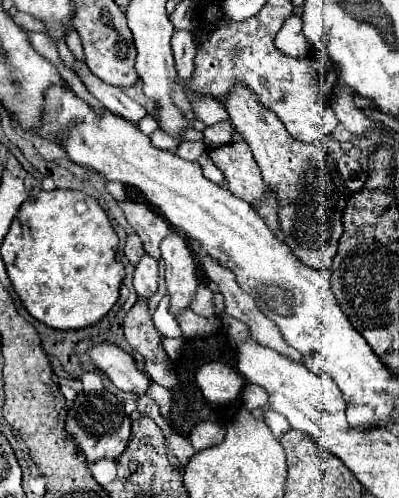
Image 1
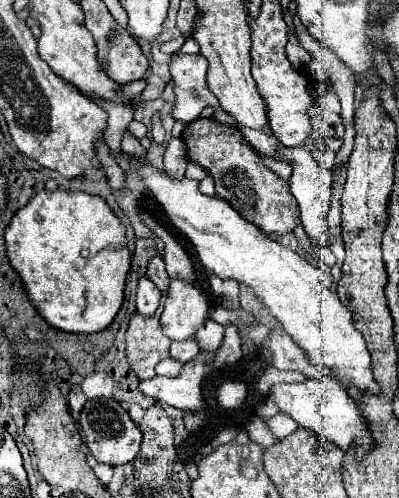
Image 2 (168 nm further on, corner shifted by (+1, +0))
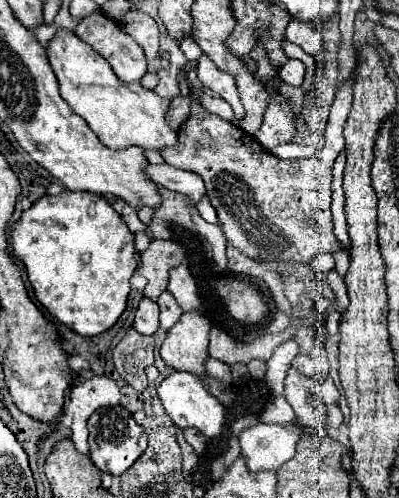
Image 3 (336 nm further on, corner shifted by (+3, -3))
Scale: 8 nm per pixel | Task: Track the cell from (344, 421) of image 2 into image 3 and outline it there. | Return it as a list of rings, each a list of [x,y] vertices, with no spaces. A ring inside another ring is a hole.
[[[325,404],[325,418],[327,418],[329,428],[339,428],[344,421],[339,406],[333,406],[333,404]]]

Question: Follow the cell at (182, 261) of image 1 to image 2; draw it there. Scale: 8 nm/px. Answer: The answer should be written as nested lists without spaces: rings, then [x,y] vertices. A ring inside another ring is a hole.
[[[171,279],[171,289],[161,315],[163,333],[171,341],[193,339],[197,329],[207,321],[207,311],[209,301],[201,291],[181,279]]]

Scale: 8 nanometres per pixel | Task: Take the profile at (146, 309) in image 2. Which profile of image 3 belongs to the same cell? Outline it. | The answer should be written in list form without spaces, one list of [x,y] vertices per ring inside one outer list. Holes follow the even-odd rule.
[[[143,296],[139,302],[139,308],[135,312],[135,330],[141,334],[155,334],[159,328],[159,308],[157,304]]]

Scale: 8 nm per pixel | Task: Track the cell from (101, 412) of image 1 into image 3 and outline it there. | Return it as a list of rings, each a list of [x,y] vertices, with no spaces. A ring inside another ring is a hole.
[[[123,406],[99,408],[87,420],[87,430],[89,430],[91,460],[101,472],[109,472],[115,476],[123,474],[147,448],[147,432],[131,418],[131,412],[125,410]]]

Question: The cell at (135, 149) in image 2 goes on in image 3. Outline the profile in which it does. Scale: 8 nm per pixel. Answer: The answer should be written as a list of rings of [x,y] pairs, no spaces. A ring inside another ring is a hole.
[[[147,164],[143,170],[147,176],[151,176],[153,182],[163,184],[169,190],[175,190],[179,194],[189,196],[193,202],[199,202],[199,198],[205,194],[205,186],[199,174],[189,170],[177,170],[169,164]]]

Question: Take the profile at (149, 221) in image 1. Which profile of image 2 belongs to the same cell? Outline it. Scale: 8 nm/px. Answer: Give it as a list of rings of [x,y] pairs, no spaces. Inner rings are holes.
[[[153,257],[153,259],[151,259],[151,263],[149,263],[149,267],[147,267],[147,277],[159,287],[161,293],[167,293],[171,279],[169,279],[169,275],[167,275],[167,271],[165,271],[165,263],[163,263],[161,257]]]

